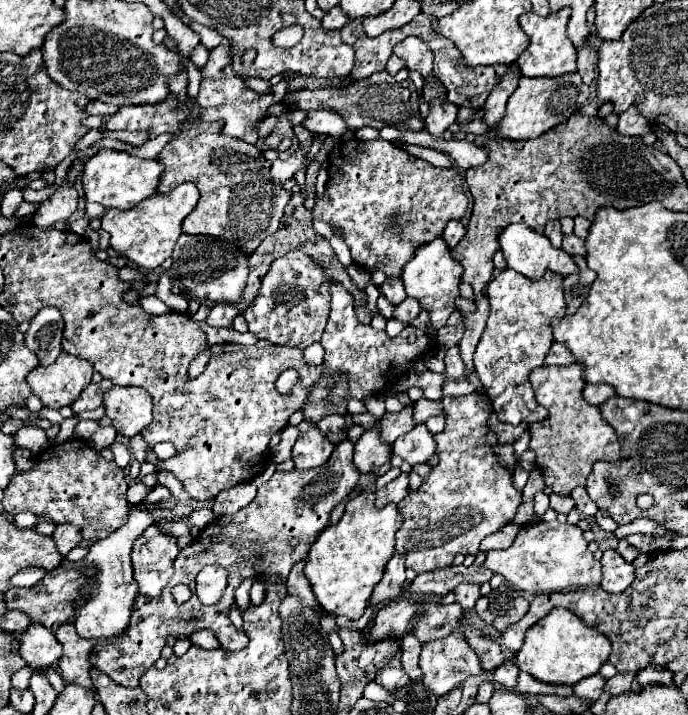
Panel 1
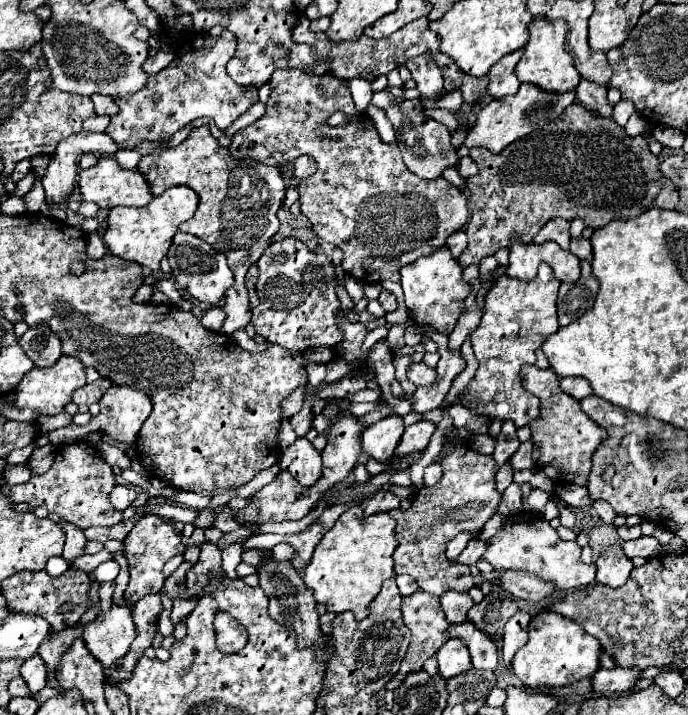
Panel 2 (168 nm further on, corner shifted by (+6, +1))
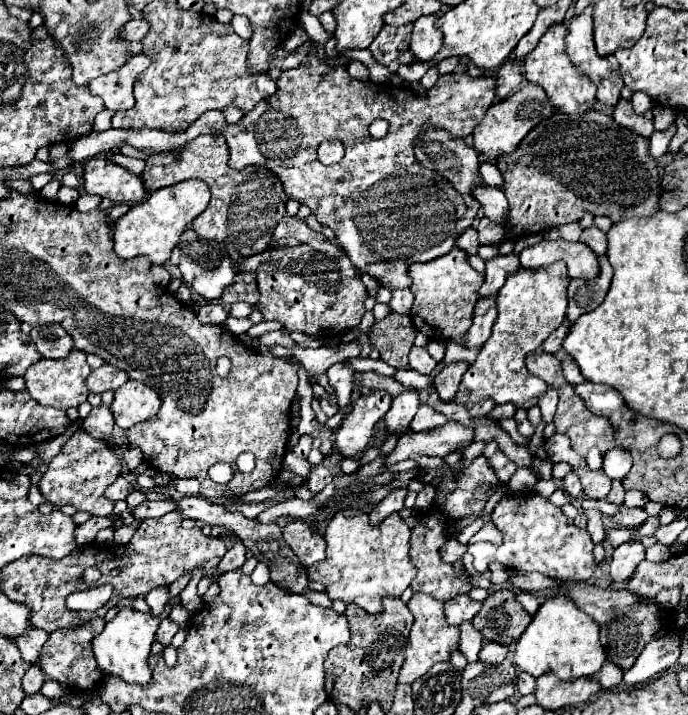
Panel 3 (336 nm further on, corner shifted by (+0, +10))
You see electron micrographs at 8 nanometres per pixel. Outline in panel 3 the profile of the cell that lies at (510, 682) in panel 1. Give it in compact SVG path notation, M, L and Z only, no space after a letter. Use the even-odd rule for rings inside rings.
M518 592L518 594L516 594L516 598L520 600L520 604L524 606L524 610L526 610L530 616L534 616L534 614L536 614L536 610L540 608L538 598L536 598L534 594L530 594L530 592Z

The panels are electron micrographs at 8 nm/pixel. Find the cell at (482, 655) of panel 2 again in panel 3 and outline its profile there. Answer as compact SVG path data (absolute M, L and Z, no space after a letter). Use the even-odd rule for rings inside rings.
M484 642L480 650L480 660L484 664L500 664L508 654L508 648L498 644L498 642Z

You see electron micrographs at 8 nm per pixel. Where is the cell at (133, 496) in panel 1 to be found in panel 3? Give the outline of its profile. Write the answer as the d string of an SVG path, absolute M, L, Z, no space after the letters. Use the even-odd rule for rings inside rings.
M120 476L120 478L104 492L104 496L106 496L108 500L112 500L112 502L118 502L118 500L126 500L126 496L128 496L130 492L134 492L134 490L136 490L136 486L134 486L128 478Z

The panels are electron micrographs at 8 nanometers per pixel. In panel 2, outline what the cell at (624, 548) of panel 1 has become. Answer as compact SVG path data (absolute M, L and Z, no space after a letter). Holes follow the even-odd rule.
M638 537L634 541L624 543L624 551L628 557L656 557L660 553L662 545L654 537Z

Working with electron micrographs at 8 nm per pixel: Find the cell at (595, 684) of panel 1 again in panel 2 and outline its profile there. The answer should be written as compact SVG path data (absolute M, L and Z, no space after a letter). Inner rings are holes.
M616 667L612 671L608 669L598 669L592 677L592 685L596 693L602 695L616 695L616 693L628 693L636 689L636 683L642 677L642 669L638 667Z

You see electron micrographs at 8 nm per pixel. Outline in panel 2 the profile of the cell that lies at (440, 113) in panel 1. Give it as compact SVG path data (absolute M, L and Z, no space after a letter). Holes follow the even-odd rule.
M424 53L412 57L406 61L406 67L412 73L412 79L418 83L418 91L422 93L422 97L436 99L436 95L442 89L442 71L432 59L432 55Z

